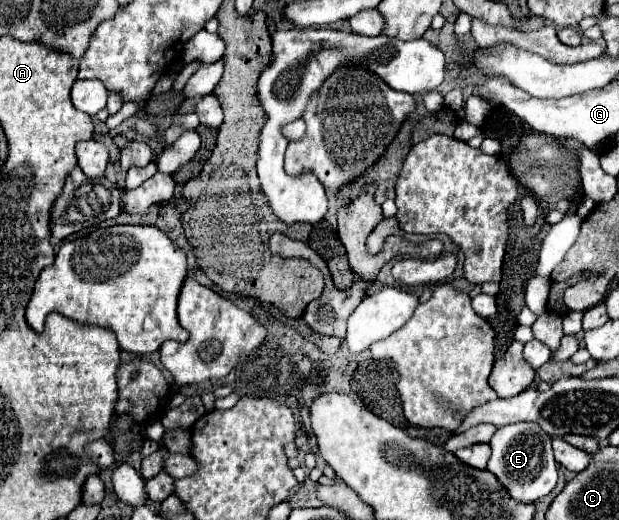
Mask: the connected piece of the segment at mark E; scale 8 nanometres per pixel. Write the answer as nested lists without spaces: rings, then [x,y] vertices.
[[[514,423],[498,429],[490,441],[492,455],[488,469],[516,503],[536,503],[556,487],[558,469],[552,455],[550,435],[538,423]]]

